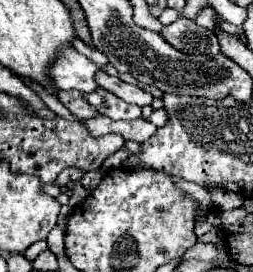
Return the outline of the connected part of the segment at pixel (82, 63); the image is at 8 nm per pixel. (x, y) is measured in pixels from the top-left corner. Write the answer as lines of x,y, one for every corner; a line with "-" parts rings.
67,46
59,52
59,58
53,62
49,74
59,90
81,90
89,94
99,88
95,82
97,70
99,68
89,58
79,54
73,46

